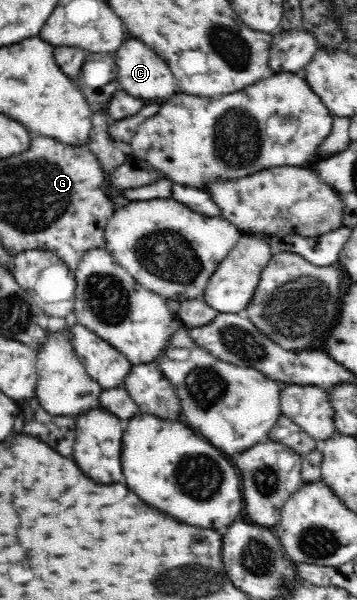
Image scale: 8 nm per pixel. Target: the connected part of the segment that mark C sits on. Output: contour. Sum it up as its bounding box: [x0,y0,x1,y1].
[112,38,178,100]

